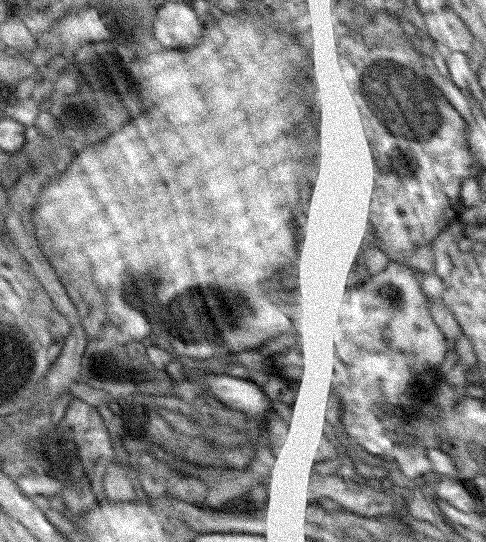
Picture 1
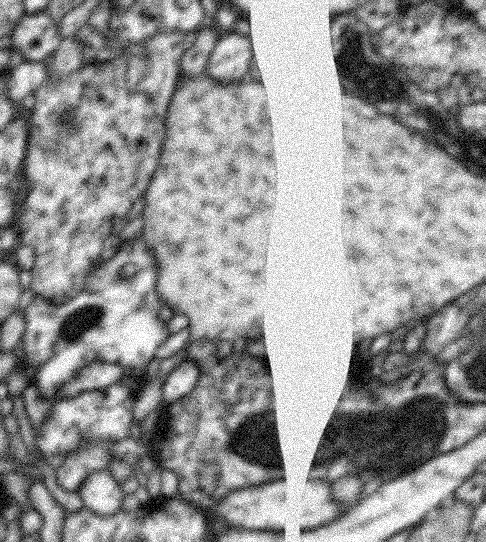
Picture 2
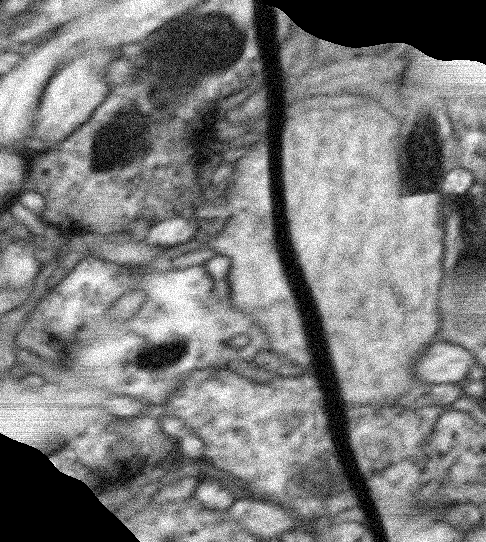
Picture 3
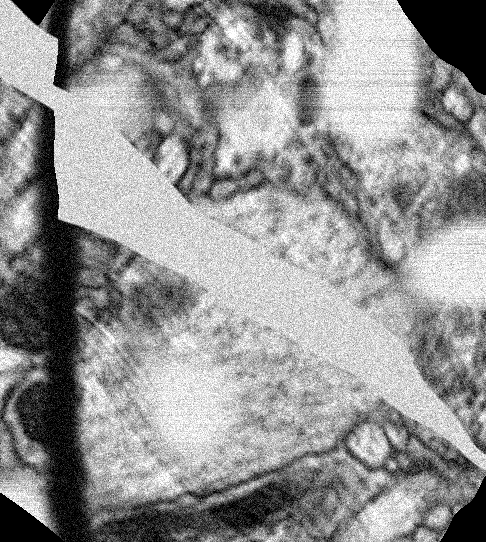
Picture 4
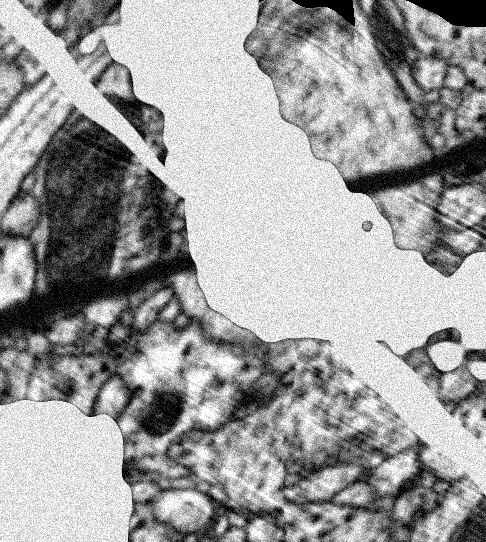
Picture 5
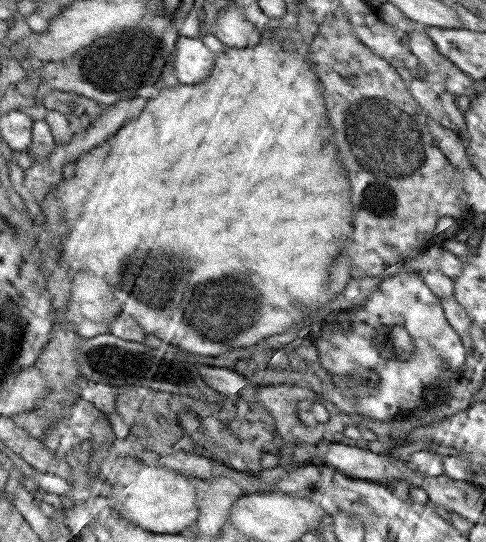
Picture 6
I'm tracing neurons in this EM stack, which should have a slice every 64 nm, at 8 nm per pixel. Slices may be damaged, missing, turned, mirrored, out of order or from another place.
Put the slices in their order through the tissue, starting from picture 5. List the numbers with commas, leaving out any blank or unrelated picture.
5, 2, 3, 4, 1, 6

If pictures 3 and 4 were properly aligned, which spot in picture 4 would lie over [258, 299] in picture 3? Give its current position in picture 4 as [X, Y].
[268, 210]

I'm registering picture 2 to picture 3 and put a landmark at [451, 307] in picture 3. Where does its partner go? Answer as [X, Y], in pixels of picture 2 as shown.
[354, 80]

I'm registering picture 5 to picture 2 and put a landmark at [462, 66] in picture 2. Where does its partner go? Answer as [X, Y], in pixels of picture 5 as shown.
[483, 87]

